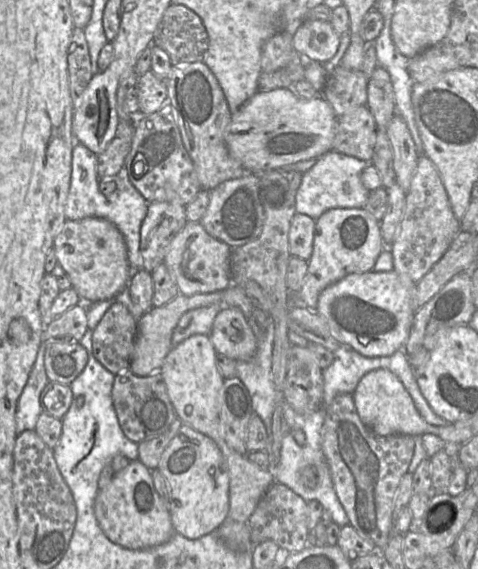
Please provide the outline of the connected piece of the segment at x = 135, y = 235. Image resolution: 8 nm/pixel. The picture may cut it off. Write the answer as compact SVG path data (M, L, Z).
M75 141L72 151L70 190L65 205L66 220L80 220L86 217L100 217L109 220L124 236L132 271L143 269L140 256L140 229L149 203L132 186L129 179L124 179L116 191L109 196L105 196L99 191L99 181L97 155L83 144Z

